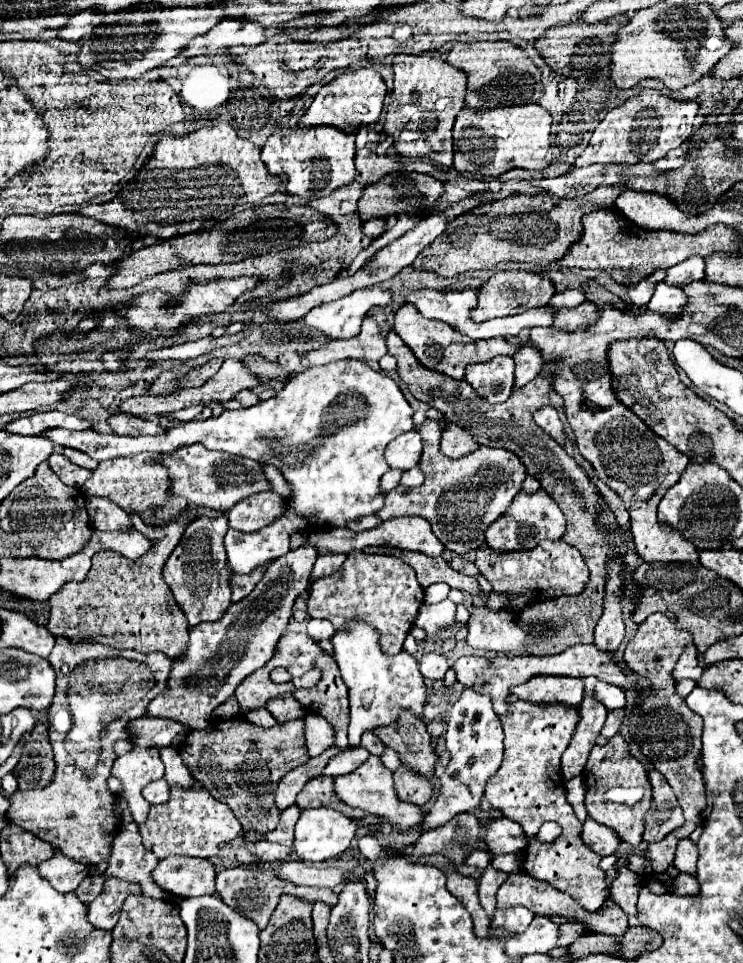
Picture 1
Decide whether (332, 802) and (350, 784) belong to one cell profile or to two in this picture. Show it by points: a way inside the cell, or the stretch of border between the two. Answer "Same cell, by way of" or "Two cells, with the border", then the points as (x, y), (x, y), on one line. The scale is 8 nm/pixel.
Two cells, with the border (333, 777), (333, 793), (345, 805), (351, 806), (353, 809), (363, 810), (365, 813), (373, 815), (373, 817), (381, 818), (382, 822)

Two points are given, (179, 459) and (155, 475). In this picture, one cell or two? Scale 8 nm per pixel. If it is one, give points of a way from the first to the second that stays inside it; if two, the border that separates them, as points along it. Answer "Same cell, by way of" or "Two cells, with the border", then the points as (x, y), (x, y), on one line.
Two cells, with the border (161, 454), (159, 463), (164, 466), (169, 476), (169, 495), (187, 501), (187, 507), (182, 511), (172, 513)

